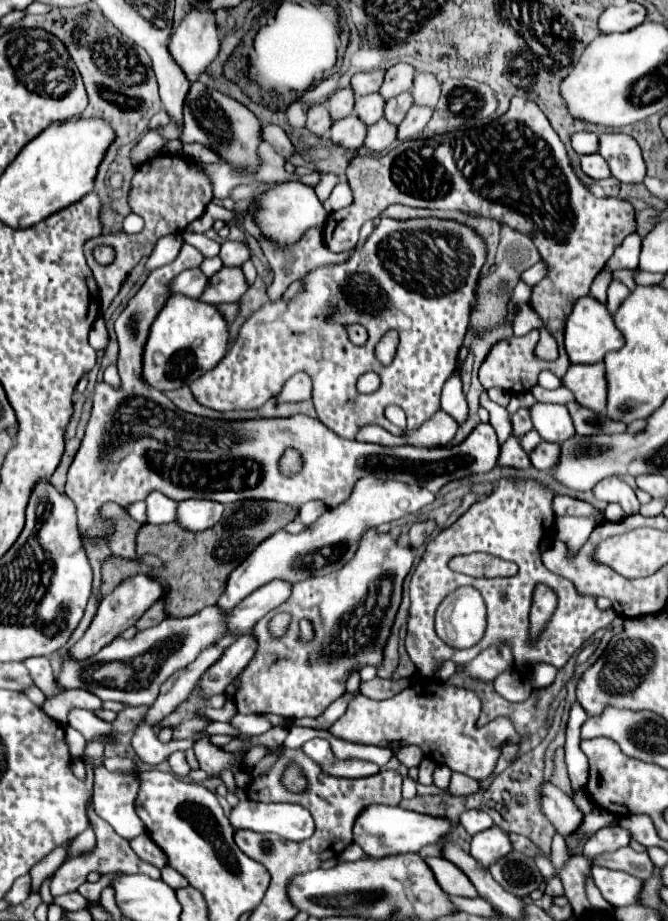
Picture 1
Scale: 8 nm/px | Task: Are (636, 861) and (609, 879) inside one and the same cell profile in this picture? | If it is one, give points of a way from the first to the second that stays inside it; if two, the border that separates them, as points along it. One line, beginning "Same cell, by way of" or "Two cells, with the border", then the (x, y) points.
Two cells, with the border (592, 864), (605, 866), (612, 870), (621, 870), (644, 881)

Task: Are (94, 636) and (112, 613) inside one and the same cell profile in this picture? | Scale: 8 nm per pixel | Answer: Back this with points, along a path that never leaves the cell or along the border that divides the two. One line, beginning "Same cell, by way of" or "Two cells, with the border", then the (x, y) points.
Same cell, by way of (106, 625)

